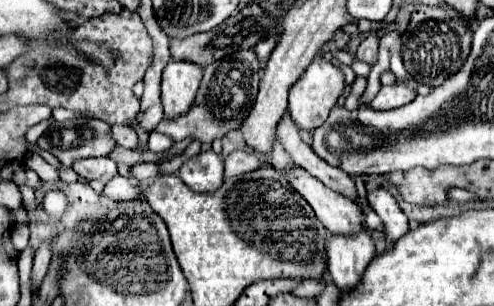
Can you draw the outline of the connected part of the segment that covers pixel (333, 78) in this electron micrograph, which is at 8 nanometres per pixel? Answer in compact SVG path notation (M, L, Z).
M315 57L315 61L303 73L303 79L299 79L299 83L295 83L295 87L291 87L289 91L289 113L293 121L305 131L313 131L315 127L321 127L327 121L329 111L335 107L337 99L343 95L345 85L347 85L345 75L337 65L321 57Z

